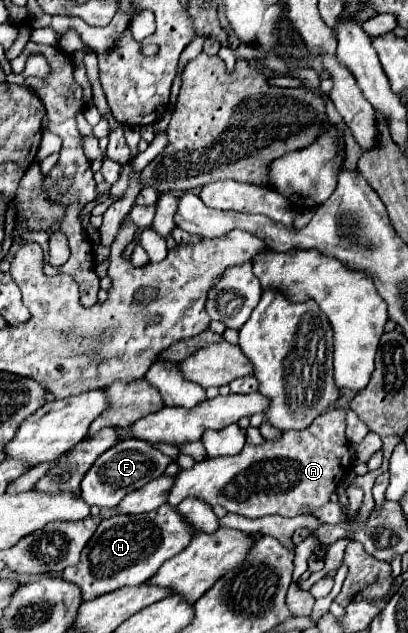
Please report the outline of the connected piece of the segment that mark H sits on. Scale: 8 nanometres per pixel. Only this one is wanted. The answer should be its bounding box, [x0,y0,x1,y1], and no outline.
[62,504,194,600]

